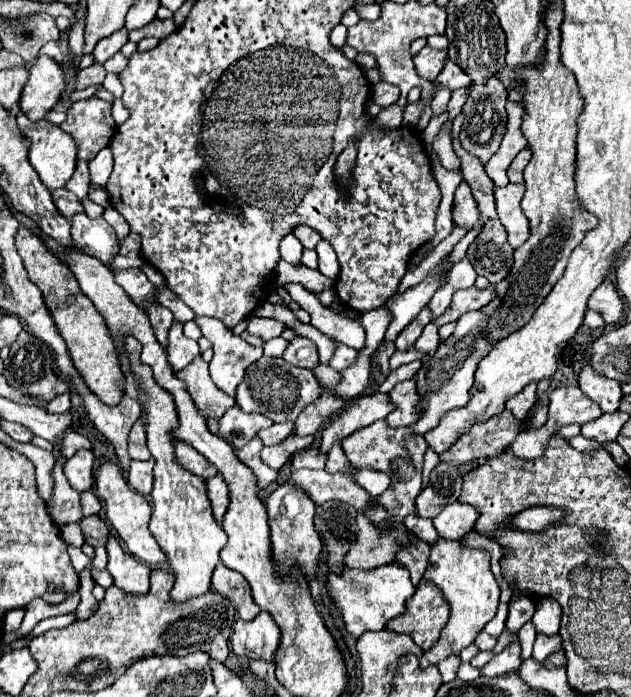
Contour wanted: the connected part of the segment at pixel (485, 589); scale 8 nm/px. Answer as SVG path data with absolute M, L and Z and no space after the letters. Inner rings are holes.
M438 538L430 548L432 552L424 578L440 586L440 590L444 592L444 598L450 602L450 620L442 630L440 640L428 652L422 654L420 668L438 664L444 658L452 654L460 654L462 648L470 646L476 640L476 636L482 632L482 628L494 618L500 598L500 586L494 574L490 572L488 550L468 548L460 540L444 540L444 538ZM468 578L472 578L472 582Z

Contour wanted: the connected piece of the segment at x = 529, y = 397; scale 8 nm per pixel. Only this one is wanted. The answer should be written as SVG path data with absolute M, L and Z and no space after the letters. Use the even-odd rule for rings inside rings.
M528 384L528 388L524 388L524 392L520 392L516 398L510 398L508 400L506 408L510 412L514 412L514 416L518 420L524 422L526 416L528 416L528 412L532 410L534 402L536 402L536 384Z

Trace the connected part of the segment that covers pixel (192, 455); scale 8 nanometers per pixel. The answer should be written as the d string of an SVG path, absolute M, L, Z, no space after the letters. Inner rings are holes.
M178 442L176 444L176 460L190 472L194 472L200 478L212 478L216 476L216 466L212 466L204 456L200 456L200 452L196 452L190 444Z

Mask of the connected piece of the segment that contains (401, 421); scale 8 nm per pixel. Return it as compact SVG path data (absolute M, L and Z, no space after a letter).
M416 378L396 384L390 392L390 398L396 404L396 410L388 416L388 424L392 428L410 426L420 418L422 408L418 410L420 398L418 398L418 388L416 388Z

